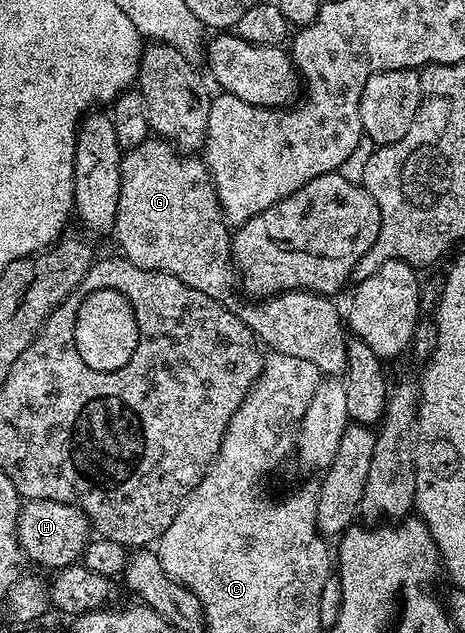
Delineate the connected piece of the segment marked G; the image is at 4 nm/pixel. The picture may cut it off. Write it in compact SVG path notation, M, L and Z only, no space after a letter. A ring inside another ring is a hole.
M149 137L137 149L126 152L121 165L121 189L113 235L119 238L122 254L133 265L146 271L164 271L205 293L219 299L227 287L229 275L229 224L219 208L211 174L202 158L180 153L162 137Z

